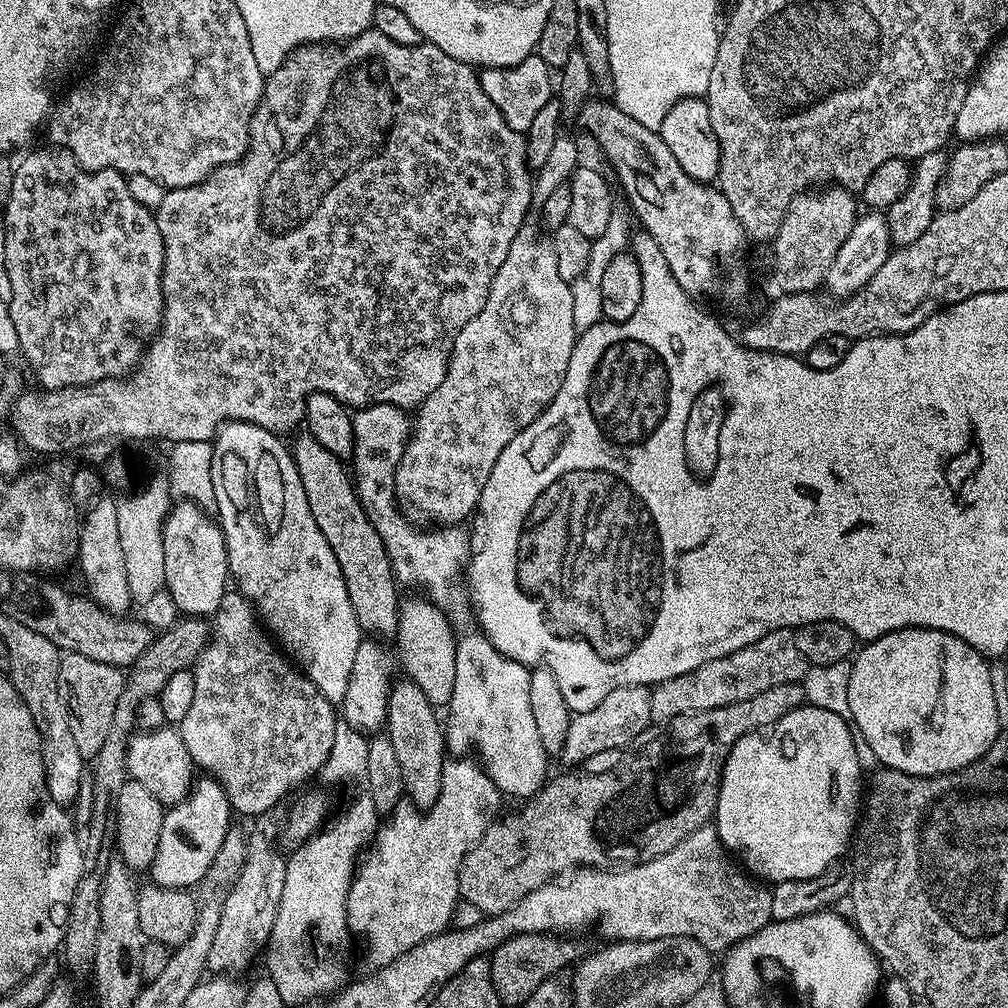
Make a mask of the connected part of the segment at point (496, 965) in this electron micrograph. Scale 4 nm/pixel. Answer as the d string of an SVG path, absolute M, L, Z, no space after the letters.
M518 932L506 942L502 942L490 953L490 978L498 994L501 1005L522 1006L538 990L538 985L546 982L550 974L558 974L581 959L582 952L576 949L575 939L564 934L546 932Z

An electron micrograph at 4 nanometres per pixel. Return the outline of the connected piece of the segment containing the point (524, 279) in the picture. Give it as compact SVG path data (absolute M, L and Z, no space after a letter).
M525 222L518 230L518 234L514 234L514 242L510 242L510 254L506 254L506 262L502 262L502 266L490 286L486 306L482 306L482 310L478 310L478 314L474 314L474 318L470 318L470 322L466 322L466 326L462 326L458 338L454 338L452 355L448 358L448 369L446 378L442 378L442 386L438 386L438 390L434 390L415 409L414 434L408 437L400 465L396 467L396 499L401 509L413 521L431 522L436 526L463 525L475 513L482 490L490 478L490 470L494 470L502 450L506 450L506 446L510 446L510 442L514 442L514 438L519 432L526 430L526 426L530 426L530 422L537 420L552 405L566 378L566 370L570 366L570 354L574 350L578 335L578 329L574 322L574 294L571 283L564 280L562 274L558 274L558 258L554 258L551 239L543 236L545 233L539 223L536 223L537 225L532 223Z

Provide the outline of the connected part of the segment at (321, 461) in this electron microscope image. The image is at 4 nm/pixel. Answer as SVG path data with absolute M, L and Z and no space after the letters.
M300 435L290 444L292 461L296 463L298 478L302 478L302 490L306 490L310 514L314 514L318 530L322 530L322 538L330 542L330 550L334 550L334 558L338 558L342 578L346 578L350 606L354 606L354 614L365 633L376 638L395 637L402 596L396 593L398 581L392 575L392 563L386 554L386 546L356 497L354 480L345 461L330 454L330 450L326 450L326 446L319 444L314 437Z

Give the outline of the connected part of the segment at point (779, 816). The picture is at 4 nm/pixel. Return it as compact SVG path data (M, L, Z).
M811 706L790 710L790 714L778 718L778 722L771 725L767 730L751 732L742 738L738 738L738 742L730 750L720 775L720 789L718 790L718 802L716 803L714 817L714 827L718 838L729 853L753 877L759 878L761 881L769 882L768 880L772 880L771 883L777 885L791 880L809 880L815 876L821 876L824 871L833 867L839 861L836 859L843 852L847 853L849 851L850 841L853 839L854 829L858 823L858 809L862 804L862 780L860 784L860 775L862 775L862 769L858 762L858 754L854 754L854 738L850 738L847 720L838 718L838 714L830 714L830 710L822 710Z

